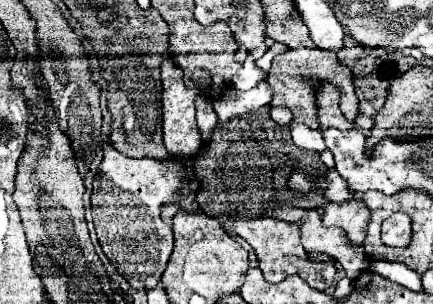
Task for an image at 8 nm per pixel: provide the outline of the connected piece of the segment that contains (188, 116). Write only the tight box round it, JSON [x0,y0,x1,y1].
[162,61,202,157]

